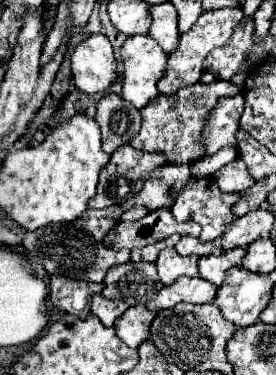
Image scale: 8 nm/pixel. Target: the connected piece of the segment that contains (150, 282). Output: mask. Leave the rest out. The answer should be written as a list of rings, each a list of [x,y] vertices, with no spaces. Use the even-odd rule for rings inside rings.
[[[125,262],[123,266],[115,266],[115,268],[111,268],[107,272],[103,296],[105,298],[119,298],[119,300],[125,300],[129,306],[137,306],[137,304],[147,304],[149,300],[153,300],[159,294],[161,288],[163,288],[163,284],[161,284],[161,280],[157,276],[155,264]]]

